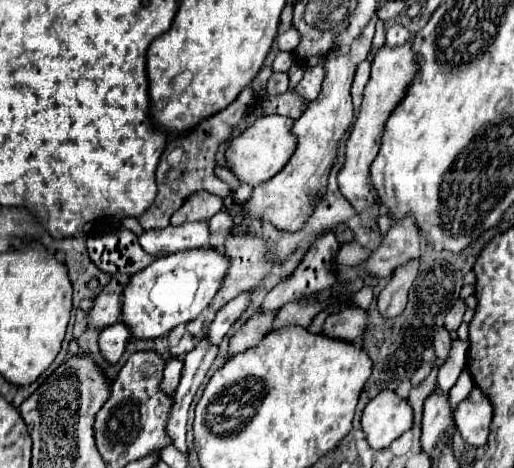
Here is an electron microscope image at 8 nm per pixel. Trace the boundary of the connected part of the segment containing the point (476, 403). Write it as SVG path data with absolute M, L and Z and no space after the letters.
M474 388L472 396L458 404L454 412L456 428L460 430L464 442L486 442L490 426L490 408L488 396Z

